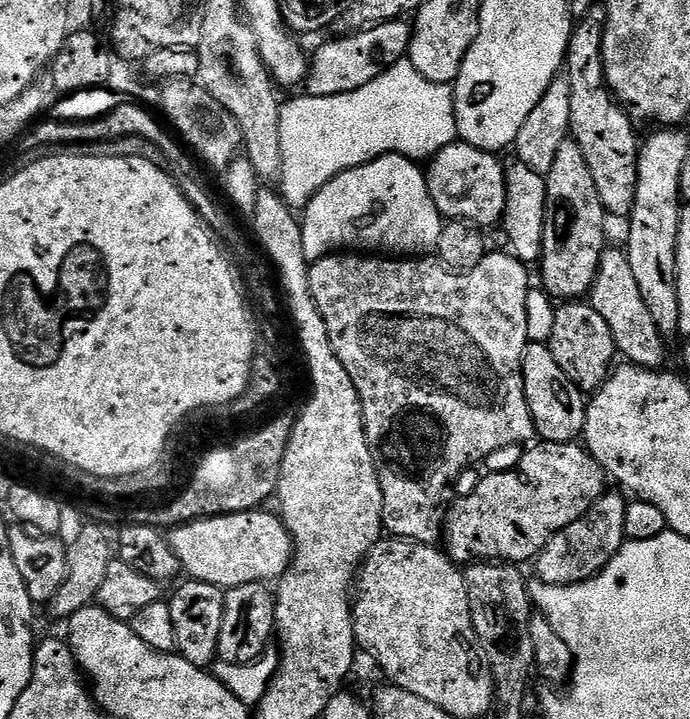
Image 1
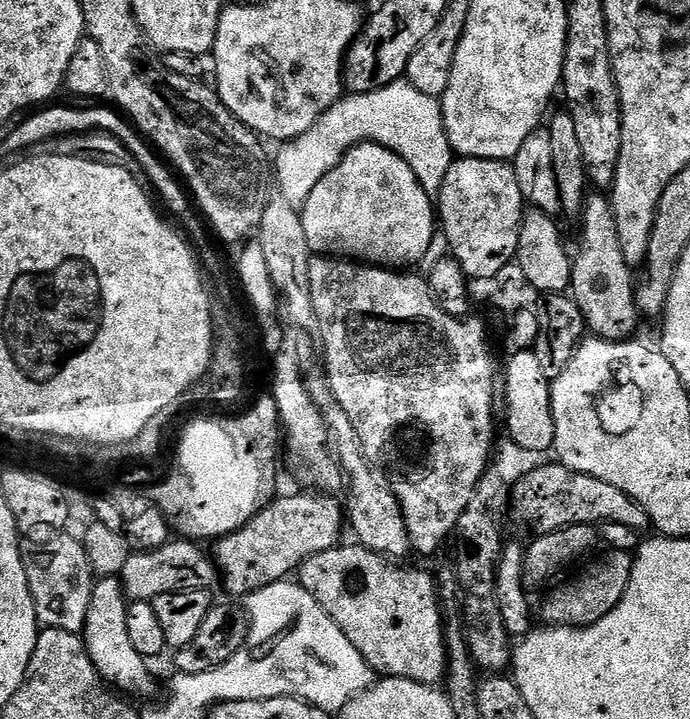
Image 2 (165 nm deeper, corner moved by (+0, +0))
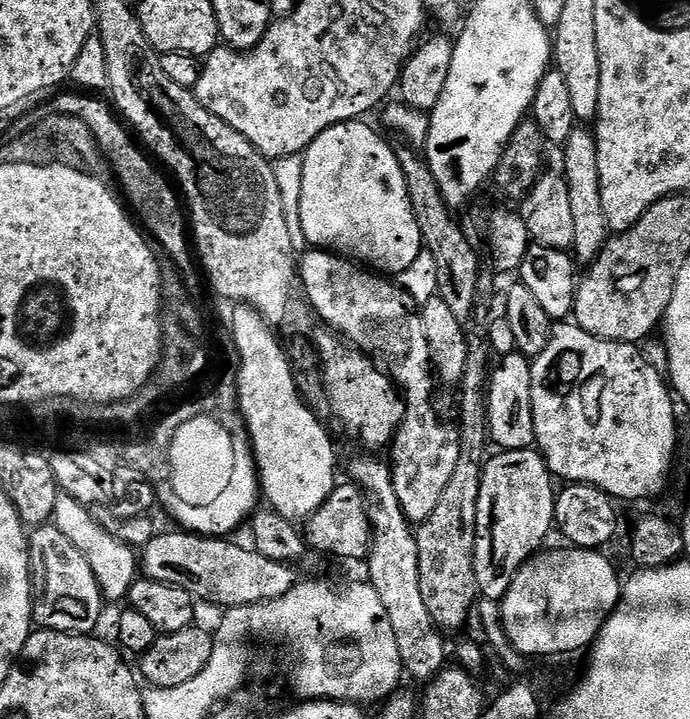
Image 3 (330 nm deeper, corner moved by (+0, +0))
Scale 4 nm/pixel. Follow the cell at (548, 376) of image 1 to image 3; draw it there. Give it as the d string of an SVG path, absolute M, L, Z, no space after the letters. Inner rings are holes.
M513 351L508 355L501 355L498 363L491 369L486 389L488 434L497 449L509 452L535 445L534 398L530 394L531 385L532 360L521 352Z

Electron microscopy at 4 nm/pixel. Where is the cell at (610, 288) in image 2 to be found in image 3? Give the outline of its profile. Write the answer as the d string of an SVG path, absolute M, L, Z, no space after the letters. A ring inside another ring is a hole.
M578 126L562 146L564 169L562 175L570 190L570 207L574 217L574 242L571 251L581 265L591 265L610 235L606 214L602 210L602 182L598 182L598 146L593 129Z

